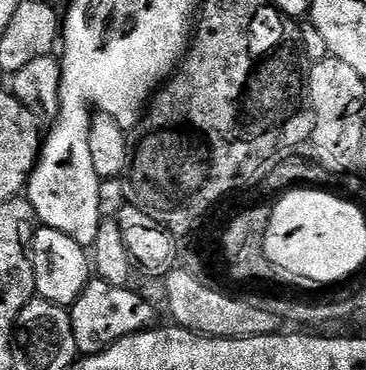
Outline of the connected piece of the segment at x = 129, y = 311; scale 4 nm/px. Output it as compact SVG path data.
M100 279L90 280L79 299L71 306L77 348L82 354L102 353L115 343L158 324L157 309L141 293L129 285L116 285Z

